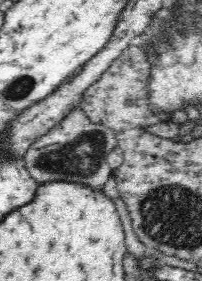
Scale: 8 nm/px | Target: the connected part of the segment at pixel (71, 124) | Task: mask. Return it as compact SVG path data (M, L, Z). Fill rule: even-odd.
M76 107L56 126L30 144L22 156L23 165L38 186L64 181L72 185L84 185L97 192L113 176L106 155L116 145L116 131L92 122L81 108Z

